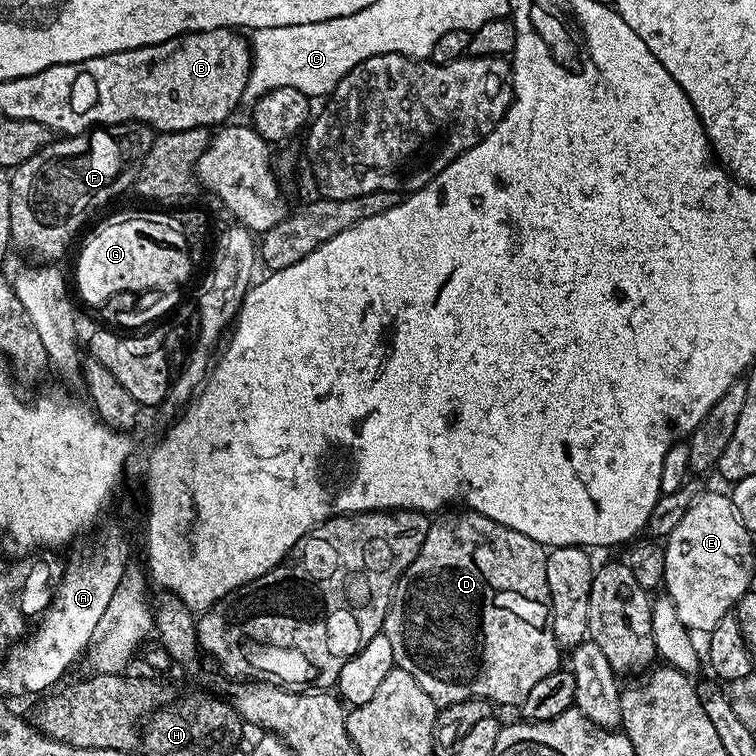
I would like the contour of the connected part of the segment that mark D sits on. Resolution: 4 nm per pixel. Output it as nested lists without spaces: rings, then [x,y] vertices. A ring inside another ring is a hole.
[[[448,510],[437,515],[429,523],[426,542],[422,542],[420,553],[400,575],[400,581],[392,591],[392,604],[384,619],[382,635],[390,638],[390,647],[394,649],[396,659],[395,667],[412,675],[414,682],[418,682],[418,686],[422,686],[422,690],[426,690],[426,694],[430,694],[430,698],[440,706],[467,700],[487,700],[496,706],[499,704],[519,706],[537,682],[542,682],[546,674],[557,672],[562,664],[562,650],[552,633],[552,607],[548,604],[550,594],[546,586],[547,557],[545,545],[534,542],[534,538],[526,538],[526,534],[518,534],[518,530],[510,530],[510,526],[502,526],[502,522],[494,522],[494,518],[486,518],[471,510]]]

